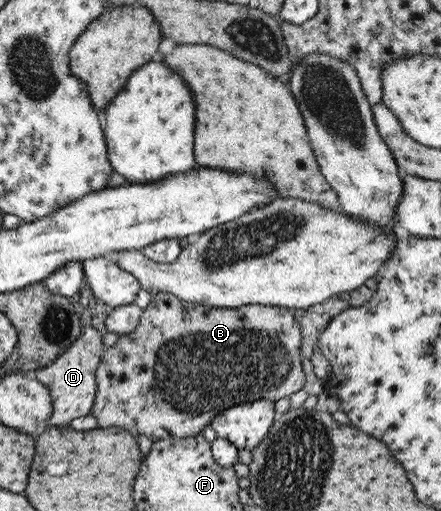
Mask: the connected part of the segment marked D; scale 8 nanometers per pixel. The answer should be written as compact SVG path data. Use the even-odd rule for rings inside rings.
M82 327L80 336L64 352L31 373L33 378L48 389L51 396L52 413L46 421L48 428L68 425L70 420L90 414L95 397L95 370L103 350L101 335L92 328Z

